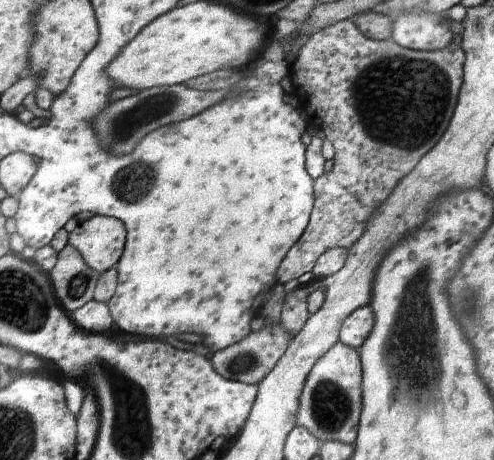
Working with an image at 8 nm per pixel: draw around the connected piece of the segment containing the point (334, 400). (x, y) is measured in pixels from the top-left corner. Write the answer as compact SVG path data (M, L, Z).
M338 341L310 369L300 394L296 423L324 441L354 444L362 411L362 365L358 349Z

